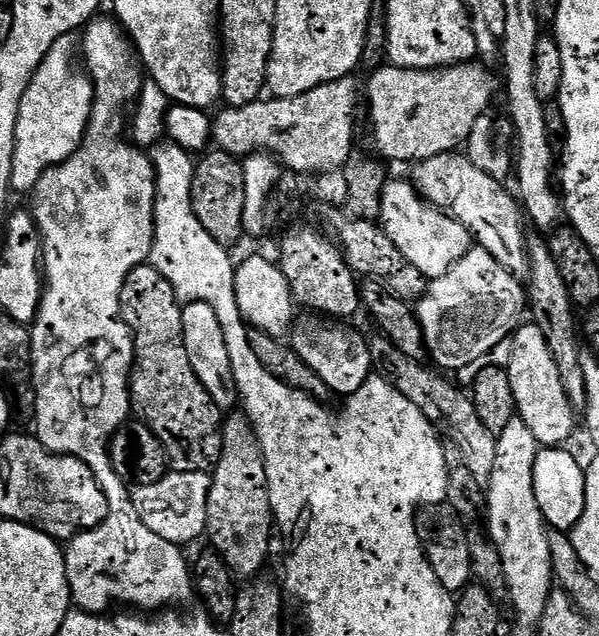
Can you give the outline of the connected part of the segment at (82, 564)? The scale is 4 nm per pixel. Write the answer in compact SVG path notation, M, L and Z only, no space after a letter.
M96 16L81 33L81 36L83 36L83 41L81 37L81 57L85 62L85 72L90 77L91 85L95 89L95 102L91 108L91 118L87 124L87 134L84 135L83 142L79 144L79 149L76 153L59 165L54 165L51 169L45 170L41 175L41 179L37 179L37 187L31 190L29 194L29 200L31 200L29 212L35 218L35 226L39 229L39 239L43 243L41 272L44 279L43 298L39 304L39 313L30 326L31 366L33 367L33 379L35 380L35 415L33 418L35 429L33 429L33 433L34 436L39 438L39 442L49 451L67 453L70 457L81 459L89 467L89 471L93 471L97 483L101 483L101 491L105 491L105 499L109 499L109 515L105 520L97 527L85 529L82 533L70 538L65 545L67 578L69 579L69 591L71 592L74 608L84 613L97 613L100 615L106 614L116 607L130 607L135 611L163 611L168 607L179 607L175 605L179 605L182 601L187 601L190 597L193 597L193 573L189 568L189 561L183 558L184 550L180 546L161 539L161 535L153 535L153 531L149 531L149 527L145 527L141 515L137 515L137 507L131 502L132 490L129 488L128 482L117 475L117 471L111 462L111 450L109 448L111 439L119 428L127 424L133 413L129 379L135 359L135 338L132 337L131 329L124 323L119 311L121 307L121 291L127 281L129 271L133 271L138 265L148 264L151 256L151 248L153 247L153 239L155 238L155 164L152 163L150 156L139 145L128 140L125 136L125 121L123 125L123 112L126 111L127 104L129 104L129 109L132 102L143 92L145 66L139 59L138 49L135 48L131 38L127 36L118 20L112 19L110 16L108 16L109 18L103 16Z

